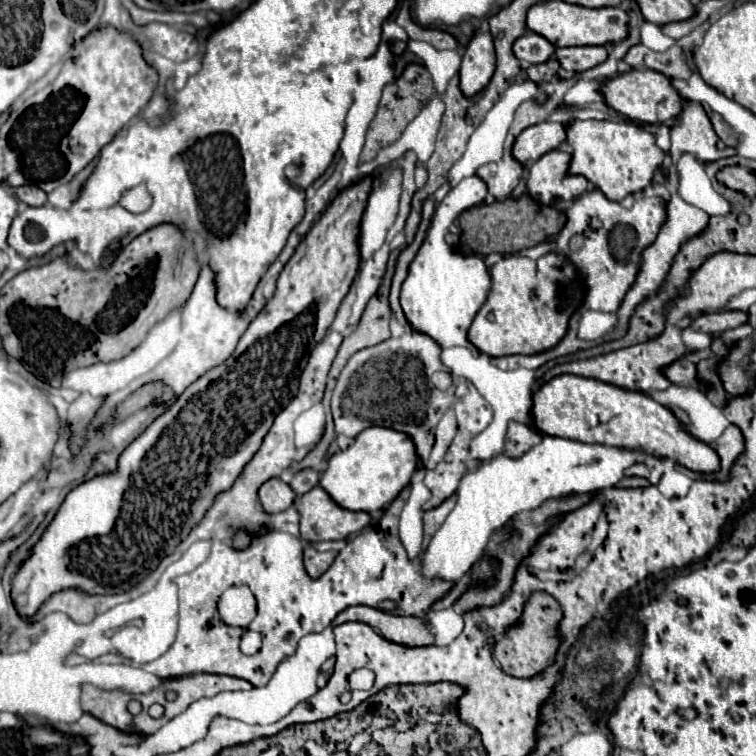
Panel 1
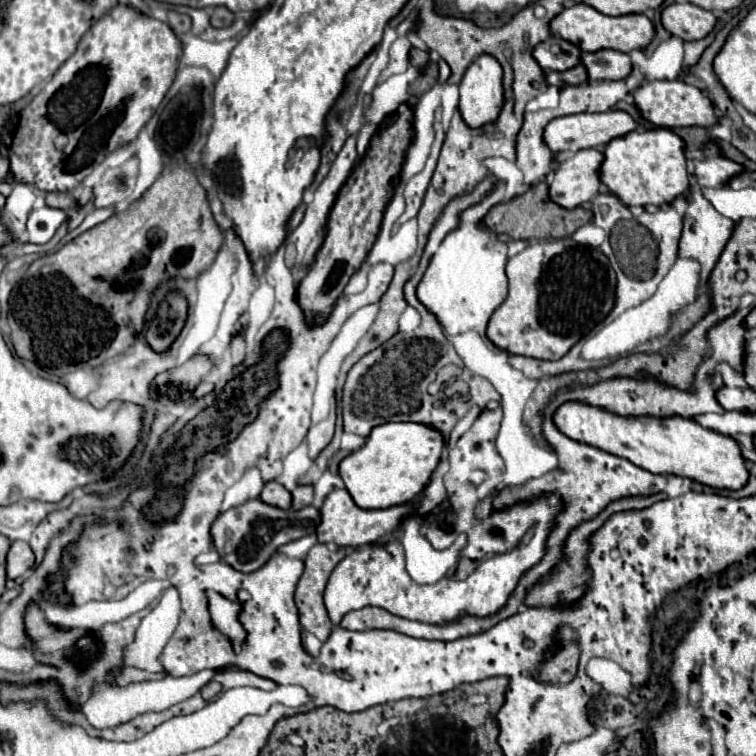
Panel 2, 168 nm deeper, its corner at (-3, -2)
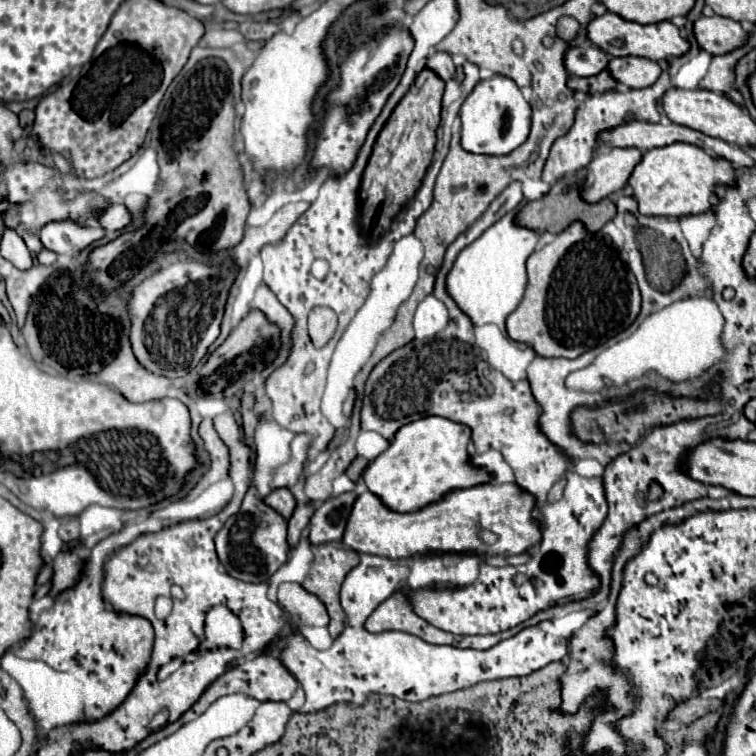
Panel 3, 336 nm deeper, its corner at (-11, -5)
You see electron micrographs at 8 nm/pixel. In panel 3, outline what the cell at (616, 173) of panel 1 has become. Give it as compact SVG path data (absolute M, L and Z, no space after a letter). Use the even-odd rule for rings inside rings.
M673 142L661 148L643 152L641 162L633 168L627 184L633 188L633 196L639 204L639 212L645 216L687 216L701 214L711 208L709 196L715 184L733 184L733 166L723 158L709 156L703 148L687 142Z

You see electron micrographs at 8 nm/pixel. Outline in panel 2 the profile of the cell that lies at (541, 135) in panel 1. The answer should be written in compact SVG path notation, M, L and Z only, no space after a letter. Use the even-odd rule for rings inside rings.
M605 111L605 113L577 113L553 119L545 129L545 143L553 153L565 153L565 151L579 151L589 147L605 147L609 141L617 137L625 137L631 131L637 131L639 123L625 111Z

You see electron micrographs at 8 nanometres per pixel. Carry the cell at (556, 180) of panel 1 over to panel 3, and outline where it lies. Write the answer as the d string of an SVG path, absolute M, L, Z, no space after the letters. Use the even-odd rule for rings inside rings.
M598 147L591 164L585 168L587 174L579 190L581 198L595 204L609 194L619 192L639 160L641 152L637 148Z

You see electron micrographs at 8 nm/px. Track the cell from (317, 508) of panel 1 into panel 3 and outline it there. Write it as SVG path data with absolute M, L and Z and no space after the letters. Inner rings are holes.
M517 484L501 486L473 486L465 490L451 490L441 500L427 504L409 514L393 512L381 504L381 500L369 490L359 494L353 502L351 514L347 518L343 544L355 552L387 556L387 558L409 558L413 554L427 552L469 552L479 550L481 554L511 556L523 554L529 546L541 540L541 528L533 518L531 510L535 500L521 492ZM481 528L497 534L497 542L487 544L481 540Z

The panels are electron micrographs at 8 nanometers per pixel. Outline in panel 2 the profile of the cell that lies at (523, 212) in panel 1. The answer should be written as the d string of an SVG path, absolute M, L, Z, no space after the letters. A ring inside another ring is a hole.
M533 185L527 193L515 197L513 201L495 205L489 215L485 217L485 225L495 231L495 233L505 233L513 239L533 239L533 237L547 237L547 239L563 239L573 235L579 227L587 225L593 219L593 211L585 207L575 207L575 209L561 209L555 201L549 199L547 195L549 187L547 185ZM545 195L547 195L547 207L545 207Z

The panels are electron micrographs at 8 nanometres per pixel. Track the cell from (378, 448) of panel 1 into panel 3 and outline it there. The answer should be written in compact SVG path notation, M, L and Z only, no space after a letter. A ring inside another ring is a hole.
M427 416L409 422L395 432L393 442L363 470L367 488L395 512L415 512L455 488L471 488L489 480L489 476L469 464L467 444L471 432L467 426L439 416Z

